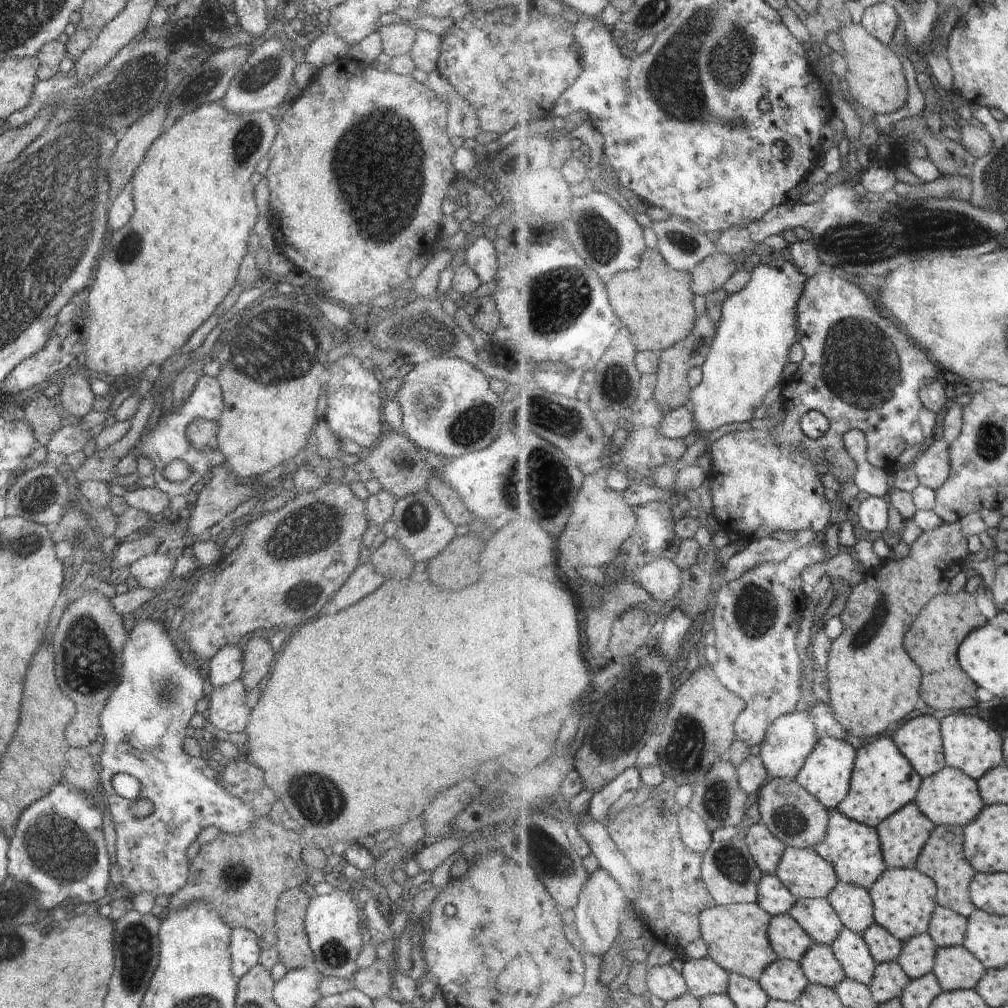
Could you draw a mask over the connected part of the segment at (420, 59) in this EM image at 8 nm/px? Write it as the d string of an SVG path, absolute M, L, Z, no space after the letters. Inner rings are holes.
M416 27L416 40L410 50L410 56L412 56L412 62L416 68L426 74L437 70L437 62L440 58L440 40L441 36Z

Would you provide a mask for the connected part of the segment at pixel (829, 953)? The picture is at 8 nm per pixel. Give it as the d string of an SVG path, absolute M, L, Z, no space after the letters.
M816 944L802 960L804 971L812 984L837 989L848 974L831 946Z

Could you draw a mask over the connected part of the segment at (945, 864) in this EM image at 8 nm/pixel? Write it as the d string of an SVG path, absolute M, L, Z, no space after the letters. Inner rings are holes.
M963 825L937 826L930 842L919 860L920 872L927 874L939 885L939 906L952 908L970 918L978 910L971 894L971 884L978 871L965 852L965 828Z

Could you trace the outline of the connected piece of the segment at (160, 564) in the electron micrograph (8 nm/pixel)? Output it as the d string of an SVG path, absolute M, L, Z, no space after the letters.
M176 551L146 555L130 565L132 576L142 588L158 588L166 582L175 566Z

